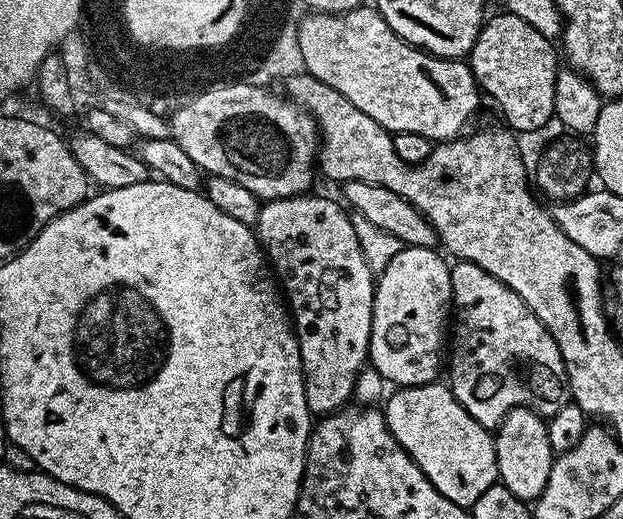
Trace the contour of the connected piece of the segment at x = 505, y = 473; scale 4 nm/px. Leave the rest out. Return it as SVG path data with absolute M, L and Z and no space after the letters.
M516 407L508 411L508 415L504 415L493 438L498 481L520 500L527 503L537 501L548 483L548 475L552 471L552 463L556 456L553 447L548 443L546 421L542 414L532 409Z

